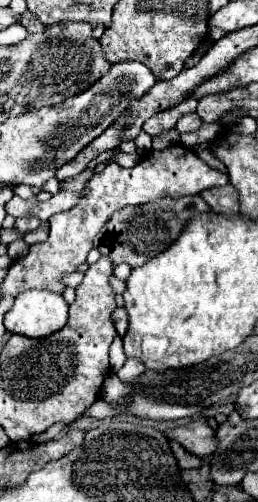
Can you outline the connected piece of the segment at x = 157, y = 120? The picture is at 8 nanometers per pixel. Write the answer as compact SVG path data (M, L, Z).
M188 97L186 101L170 107L168 111L160 111L156 113L154 117L150 117L146 123L144 123L144 133L148 133L150 137L156 137L160 133L166 133L168 129L172 129L176 125L176 121L188 113L194 113L196 111L196 105L198 105L198 99L192 99Z

